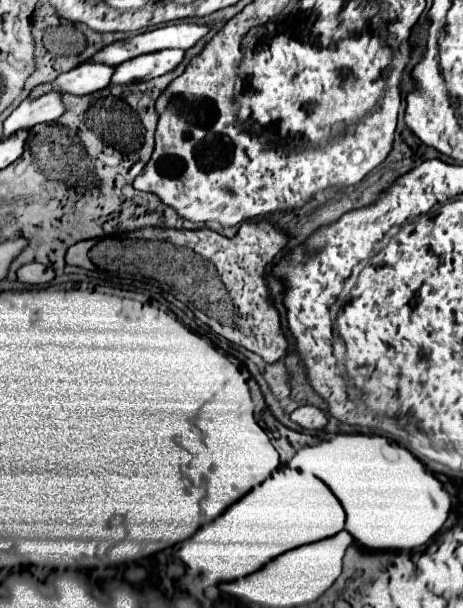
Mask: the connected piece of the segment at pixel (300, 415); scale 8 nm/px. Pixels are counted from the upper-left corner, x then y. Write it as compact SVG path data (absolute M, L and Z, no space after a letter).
M305 405L305 407L299 407L291 413L291 421L297 423L299 427L303 429L323 429L327 425L327 413L321 411L319 407L313 407L313 405Z

